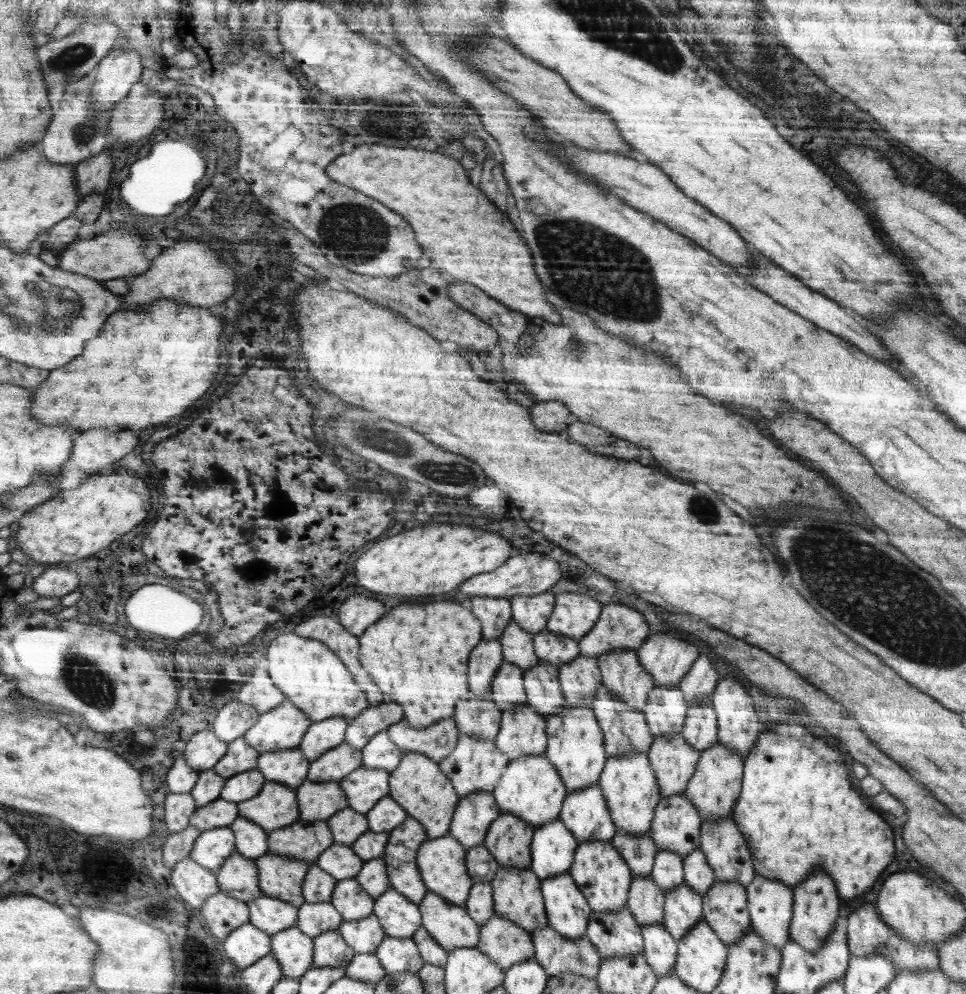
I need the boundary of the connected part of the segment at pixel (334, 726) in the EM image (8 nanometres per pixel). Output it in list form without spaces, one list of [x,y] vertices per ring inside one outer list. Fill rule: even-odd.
[[[342,717],[328,718],[325,721],[313,722],[312,727],[301,740],[300,748],[304,758],[309,762],[318,760],[324,753],[343,745],[346,727],[349,720]]]

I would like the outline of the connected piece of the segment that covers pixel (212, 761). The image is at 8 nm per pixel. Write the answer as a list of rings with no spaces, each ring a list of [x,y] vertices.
[[[204,730],[192,738],[185,756],[192,768],[206,771],[215,769],[229,749],[230,743],[220,740],[214,730]]]

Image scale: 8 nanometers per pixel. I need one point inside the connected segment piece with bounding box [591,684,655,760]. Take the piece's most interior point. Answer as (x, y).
(626, 731)

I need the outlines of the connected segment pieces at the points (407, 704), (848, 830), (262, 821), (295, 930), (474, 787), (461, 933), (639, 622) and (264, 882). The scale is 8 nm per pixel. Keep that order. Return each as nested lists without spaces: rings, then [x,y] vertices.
[[[460,604],[398,606],[368,626],[359,638],[362,638],[360,660],[370,670],[370,678],[382,686],[386,702],[402,706],[403,718],[410,726],[424,728],[452,719],[456,704],[468,700],[468,656],[483,635],[480,620]]]
[[[790,720],[786,724],[778,724],[776,728],[764,731],[764,734],[758,737],[756,748],[748,754],[745,760],[746,786],[741,786],[740,796],[736,800],[730,817],[740,834],[744,836],[744,840],[752,854],[752,864],[756,868],[756,873],[773,879],[774,882],[786,882],[786,886],[792,887],[798,886],[802,880],[806,880],[806,876],[812,874],[814,870],[826,870],[826,874],[830,874],[830,878],[834,878],[834,882],[838,882],[838,890],[842,890],[842,900],[844,902],[850,902],[850,900],[856,900],[856,898],[864,896],[868,892],[868,888],[872,888],[874,882],[880,878],[882,870],[894,860],[894,850],[896,848],[894,848],[894,838],[892,838],[890,826],[876,812],[872,812],[870,806],[860,796],[856,796],[856,792],[852,790],[850,780],[848,780],[848,768],[842,764],[842,758],[840,758],[838,750],[826,746],[822,740],[808,734],[796,720]]]
[[[266,781],[256,796],[242,801],[239,806],[241,816],[249,818],[253,824],[260,826],[266,833],[294,825],[300,817],[297,790],[290,786],[284,786],[280,782]]]
[[[297,925],[276,933],[272,938],[272,953],[280,964],[283,978],[302,978],[313,966],[313,938]]]
[[[460,736],[456,749],[449,757],[440,762],[440,767],[453,780],[453,786],[460,798],[464,798],[472,793],[492,793],[494,788],[498,786],[498,780],[504,774],[508,762],[509,760],[505,758],[505,755],[493,741],[486,741],[485,738]]]
[[[428,892],[418,903],[423,927],[449,952],[475,948],[480,943],[480,926],[464,906],[448,902],[442,895]]]
[[[606,604],[601,614],[602,622],[594,625],[590,636],[578,641],[579,656],[597,659],[610,650],[636,652],[647,641],[646,620],[635,609],[622,604]]]
[[[269,851],[255,862],[260,871],[260,886],[263,894],[270,898],[284,899],[297,908],[306,903],[302,886],[310,868],[306,862],[298,858],[272,854]]]

